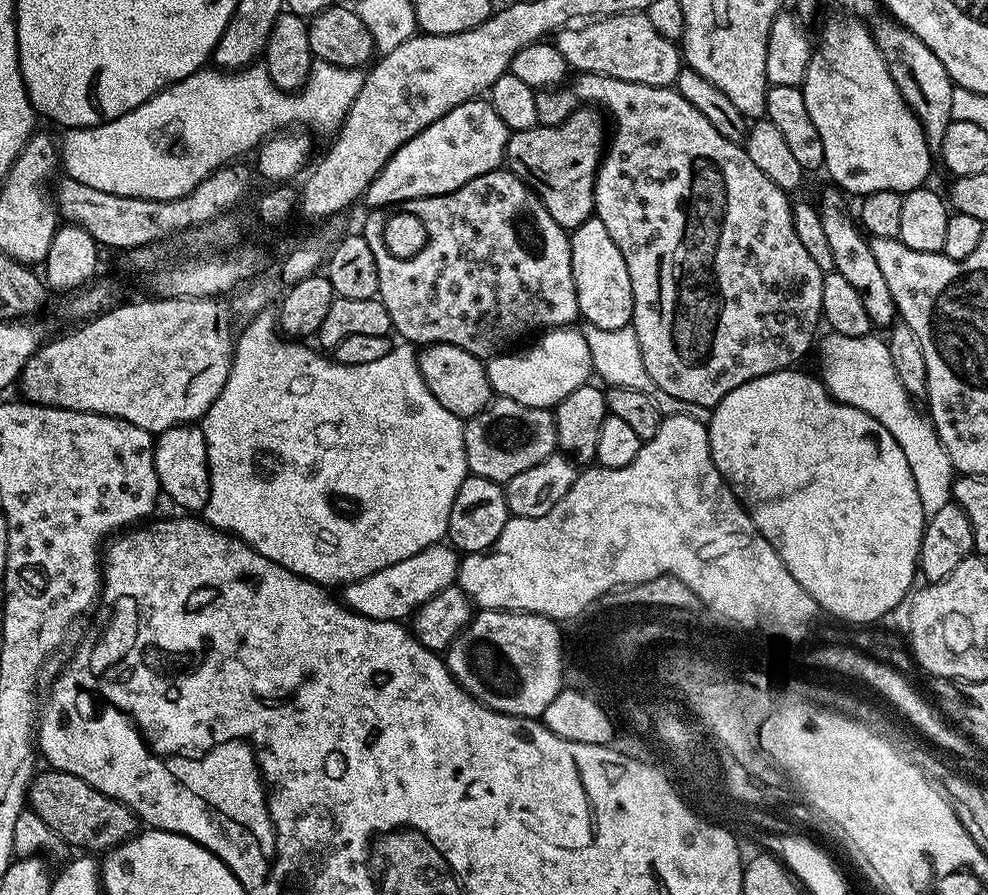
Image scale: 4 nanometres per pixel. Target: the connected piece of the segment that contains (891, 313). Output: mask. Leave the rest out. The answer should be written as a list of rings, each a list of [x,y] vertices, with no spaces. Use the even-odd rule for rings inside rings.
[[[828,186],[828,189],[818,199],[822,227],[826,229],[826,238],[830,242],[830,250],[834,254],[834,270],[858,290],[858,298],[862,298],[862,306],[866,306],[866,314],[870,314],[873,329],[891,329],[897,323],[898,313],[896,303],[890,294],[890,286],[886,283],[885,276],[874,259],[874,250],[869,237],[862,231],[859,223],[848,212],[844,212],[845,193],[839,187]]]

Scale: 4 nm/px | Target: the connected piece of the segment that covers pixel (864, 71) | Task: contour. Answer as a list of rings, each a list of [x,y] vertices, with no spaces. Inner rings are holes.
[[[833,13],[822,26],[820,44],[818,40],[802,85],[806,110],[810,110],[810,118],[814,118],[818,134],[822,134],[824,168],[832,175],[831,183],[848,194],[882,190],[901,194],[912,192],[927,181],[924,179],[930,172],[931,160],[934,160],[927,136],[890,77],[889,67],[877,48],[869,25],[852,13]]]

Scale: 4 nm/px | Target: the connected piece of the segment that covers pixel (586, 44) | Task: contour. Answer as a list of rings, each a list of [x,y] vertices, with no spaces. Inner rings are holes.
[[[647,11],[602,16],[585,24],[588,24],[585,28],[565,26],[555,33],[556,49],[562,58],[566,58],[569,69],[580,74],[602,74],[659,88],[675,85],[682,67],[681,49],[654,30]]]

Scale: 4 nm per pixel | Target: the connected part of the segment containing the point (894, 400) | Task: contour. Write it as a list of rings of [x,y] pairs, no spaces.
[[[829,331],[827,335],[818,344],[819,375],[824,387],[838,402],[870,414],[870,418],[882,422],[882,426],[890,430],[894,442],[902,446],[906,462],[910,462],[910,474],[914,474],[914,486],[918,486],[918,502],[922,502],[925,517],[938,514],[942,506],[953,503],[952,482],[958,473],[953,468],[950,454],[946,454],[946,446],[942,446],[931,419],[916,409],[917,401],[909,396],[906,386],[898,382],[898,373],[894,371],[894,362],[890,359],[887,339],[880,337],[879,340],[876,337],[879,335],[876,334],[847,336],[834,331]]]

